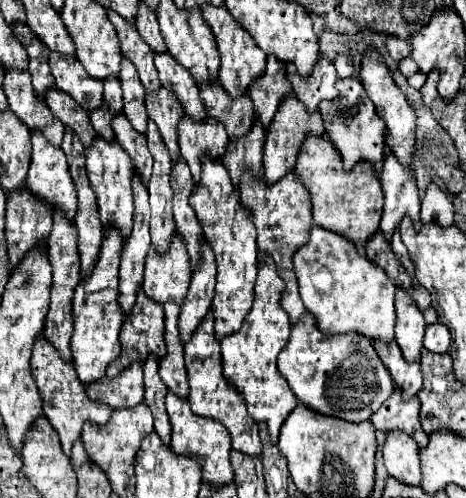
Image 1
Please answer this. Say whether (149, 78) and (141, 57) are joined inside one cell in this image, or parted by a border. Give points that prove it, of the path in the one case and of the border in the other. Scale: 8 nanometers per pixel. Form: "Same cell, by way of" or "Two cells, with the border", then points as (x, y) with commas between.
Same cell, by way of (142, 68)

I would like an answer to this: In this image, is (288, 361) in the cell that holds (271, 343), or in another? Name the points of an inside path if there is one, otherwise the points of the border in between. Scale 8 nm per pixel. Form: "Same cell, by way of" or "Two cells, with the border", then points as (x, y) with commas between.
Two cells, with the border (292, 324), (289, 340), (279, 353), (277, 367), (279, 368), (279, 373), (287, 380), (292, 392), (297, 396), (299, 403)

